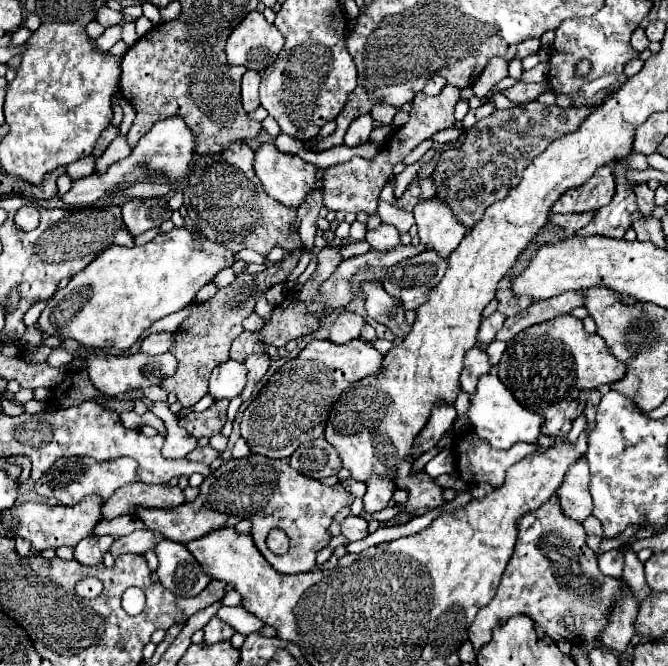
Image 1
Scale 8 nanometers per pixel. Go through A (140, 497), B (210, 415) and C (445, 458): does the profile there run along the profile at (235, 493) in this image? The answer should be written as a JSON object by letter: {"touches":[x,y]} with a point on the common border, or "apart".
{"A":{"touches":[157,507]},"B":"apart","C":"apart"}

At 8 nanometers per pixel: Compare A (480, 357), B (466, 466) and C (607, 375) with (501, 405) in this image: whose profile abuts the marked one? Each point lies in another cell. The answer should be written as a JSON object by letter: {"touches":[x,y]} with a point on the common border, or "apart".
{"A":{"touches":[477,381]},"B":{"touches":[497,448]},"C":{"touches":[518,401]}}

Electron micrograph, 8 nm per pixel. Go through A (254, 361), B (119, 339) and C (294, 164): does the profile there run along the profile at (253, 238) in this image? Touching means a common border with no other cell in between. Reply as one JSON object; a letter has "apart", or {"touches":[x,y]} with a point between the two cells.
{"A":"apart","B":{"touches":[218,241]},"C":{"touches":[264,189]}}

